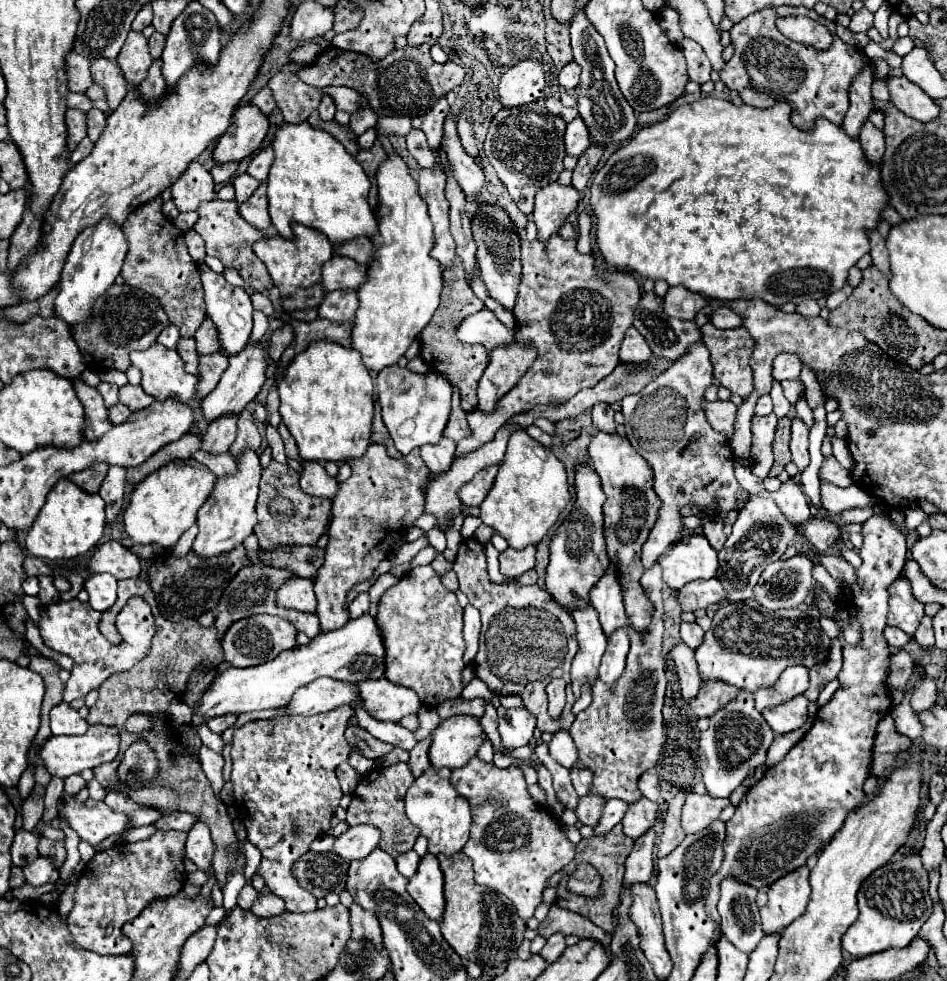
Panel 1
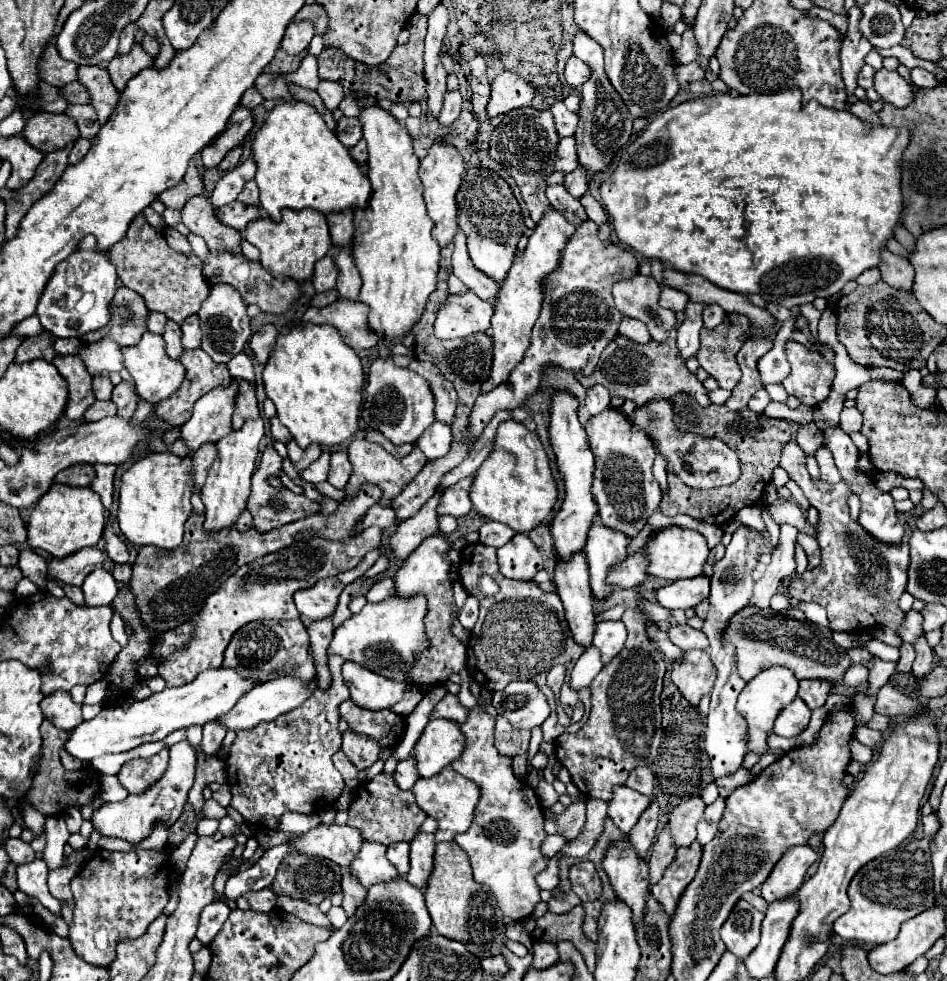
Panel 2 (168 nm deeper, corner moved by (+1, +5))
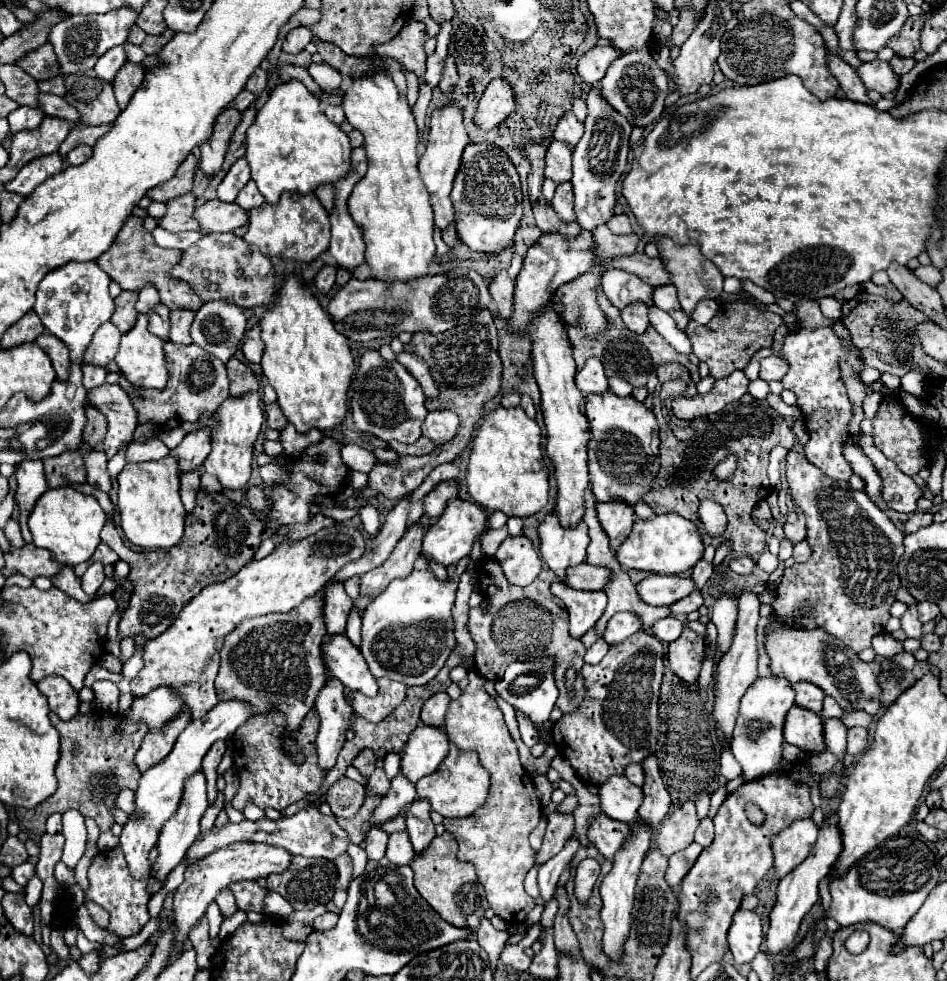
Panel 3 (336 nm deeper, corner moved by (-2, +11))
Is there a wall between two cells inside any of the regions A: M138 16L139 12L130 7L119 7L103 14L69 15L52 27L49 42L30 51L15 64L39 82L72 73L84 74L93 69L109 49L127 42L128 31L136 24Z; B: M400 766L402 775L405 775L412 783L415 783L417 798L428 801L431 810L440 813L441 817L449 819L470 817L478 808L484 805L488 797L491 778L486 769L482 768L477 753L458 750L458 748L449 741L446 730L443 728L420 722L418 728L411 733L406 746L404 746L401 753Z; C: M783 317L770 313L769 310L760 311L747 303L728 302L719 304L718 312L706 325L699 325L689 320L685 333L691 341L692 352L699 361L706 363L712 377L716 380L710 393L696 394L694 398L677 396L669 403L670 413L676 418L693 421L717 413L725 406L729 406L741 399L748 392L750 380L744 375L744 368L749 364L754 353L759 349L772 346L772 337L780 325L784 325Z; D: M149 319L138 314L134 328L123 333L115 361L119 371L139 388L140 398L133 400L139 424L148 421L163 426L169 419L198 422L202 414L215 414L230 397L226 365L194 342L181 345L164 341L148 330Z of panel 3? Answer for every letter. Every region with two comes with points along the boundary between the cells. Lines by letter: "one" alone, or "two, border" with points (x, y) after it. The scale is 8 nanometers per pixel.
A: two, border (49, 41), (56, 55), (61, 75)
B: two, border (451, 742), (448, 745), (447, 754), (437, 767), (415, 784)
C: two, border (743, 370), (733, 370), (727, 376), (716, 380)
D: two, border (164, 341), (163, 349), (168, 360), (169, 372), (167, 383), (162, 388), (139, 388)

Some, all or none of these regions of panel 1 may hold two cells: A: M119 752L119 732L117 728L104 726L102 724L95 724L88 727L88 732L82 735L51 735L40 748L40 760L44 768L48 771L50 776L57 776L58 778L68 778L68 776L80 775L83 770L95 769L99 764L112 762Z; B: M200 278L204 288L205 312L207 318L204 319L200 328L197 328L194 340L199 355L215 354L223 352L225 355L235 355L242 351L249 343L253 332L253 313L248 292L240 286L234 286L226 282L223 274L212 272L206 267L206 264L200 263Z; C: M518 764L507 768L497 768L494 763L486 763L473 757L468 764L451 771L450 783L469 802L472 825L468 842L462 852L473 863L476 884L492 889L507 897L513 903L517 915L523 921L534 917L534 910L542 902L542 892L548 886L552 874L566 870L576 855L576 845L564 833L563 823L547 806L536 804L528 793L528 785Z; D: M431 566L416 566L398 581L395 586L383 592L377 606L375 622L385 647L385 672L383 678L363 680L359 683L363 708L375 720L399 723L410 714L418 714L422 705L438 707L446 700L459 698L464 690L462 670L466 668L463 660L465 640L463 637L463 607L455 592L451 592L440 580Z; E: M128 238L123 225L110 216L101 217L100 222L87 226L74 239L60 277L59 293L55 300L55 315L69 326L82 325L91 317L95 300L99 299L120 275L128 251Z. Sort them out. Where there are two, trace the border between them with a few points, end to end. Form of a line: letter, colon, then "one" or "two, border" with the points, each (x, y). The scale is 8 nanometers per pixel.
A: one
B: two, border (207, 318), (215, 325), (221, 350)
C: one
D: two, border (383, 678), (385, 677), (393, 683), (406, 685), (417, 695), (423, 704)
E: one

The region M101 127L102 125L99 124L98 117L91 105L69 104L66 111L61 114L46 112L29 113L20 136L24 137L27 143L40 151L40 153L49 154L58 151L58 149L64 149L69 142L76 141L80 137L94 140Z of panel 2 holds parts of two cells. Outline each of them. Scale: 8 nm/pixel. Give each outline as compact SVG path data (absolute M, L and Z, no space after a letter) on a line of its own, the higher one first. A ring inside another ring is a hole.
M69 104L66 111L64 111L64 115L73 118L79 128L80 137L89 140L94 140L99 133L99 128L102 127L102 125L99 124L93 107L89 104Z
M31 112L20 136L40 153L49 154L78 140L80 131L74 119L64 113Z

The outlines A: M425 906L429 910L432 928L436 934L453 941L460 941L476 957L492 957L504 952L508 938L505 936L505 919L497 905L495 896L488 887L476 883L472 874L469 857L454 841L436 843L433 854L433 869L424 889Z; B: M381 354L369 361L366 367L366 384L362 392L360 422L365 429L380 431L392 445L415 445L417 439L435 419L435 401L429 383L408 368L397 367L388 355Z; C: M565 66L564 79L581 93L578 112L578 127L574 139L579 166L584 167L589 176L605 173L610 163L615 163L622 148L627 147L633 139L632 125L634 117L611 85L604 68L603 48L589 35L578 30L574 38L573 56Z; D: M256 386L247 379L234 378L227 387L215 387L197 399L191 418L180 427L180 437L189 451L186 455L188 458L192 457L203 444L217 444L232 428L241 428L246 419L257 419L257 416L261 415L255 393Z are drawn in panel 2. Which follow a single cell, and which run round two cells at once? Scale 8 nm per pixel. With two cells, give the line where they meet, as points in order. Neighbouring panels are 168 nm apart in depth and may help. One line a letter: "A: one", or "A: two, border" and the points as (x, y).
A: one
B: one
C: two, border (573, 56), (580, 58), (591, 70), (590, 76), (578, 90)
D: two, border (233, 379), (237, 390), (234, 396), (234, 409), (231, 414), (232, 427)

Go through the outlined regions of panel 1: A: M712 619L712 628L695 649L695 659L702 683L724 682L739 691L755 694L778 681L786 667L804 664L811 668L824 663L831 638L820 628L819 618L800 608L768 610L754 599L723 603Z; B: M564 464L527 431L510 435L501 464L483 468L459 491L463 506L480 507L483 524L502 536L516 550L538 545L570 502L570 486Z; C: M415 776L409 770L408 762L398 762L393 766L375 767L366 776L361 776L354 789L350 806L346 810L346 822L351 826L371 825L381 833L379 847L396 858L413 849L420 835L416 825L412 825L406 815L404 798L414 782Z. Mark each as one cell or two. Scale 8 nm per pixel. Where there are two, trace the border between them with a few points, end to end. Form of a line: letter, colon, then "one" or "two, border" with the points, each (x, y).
A: one
B: two, border (499, 465), (493, 484), (479, 506)
C: one

